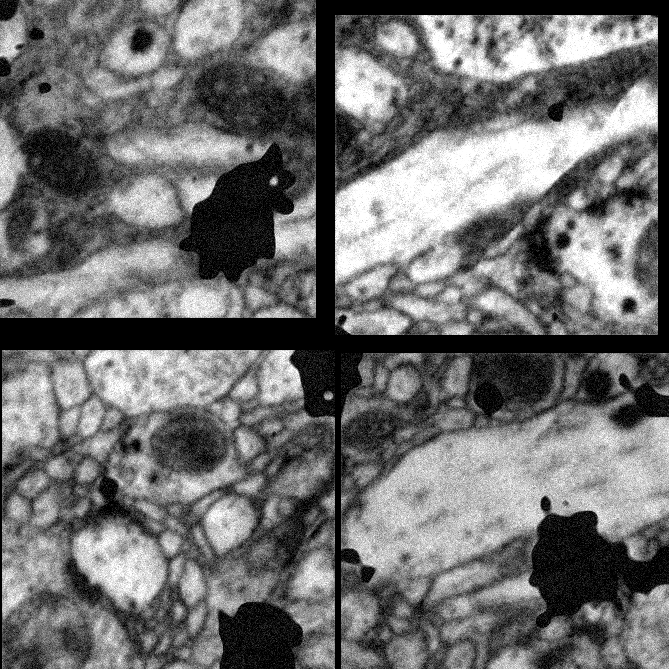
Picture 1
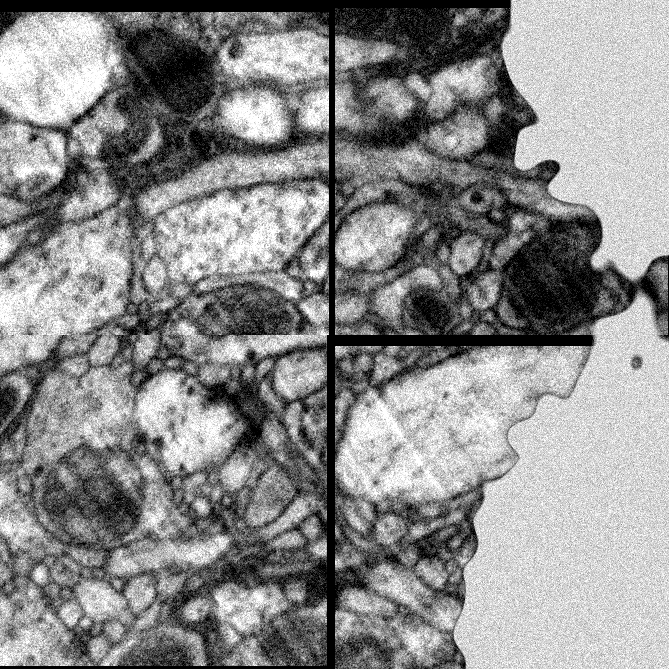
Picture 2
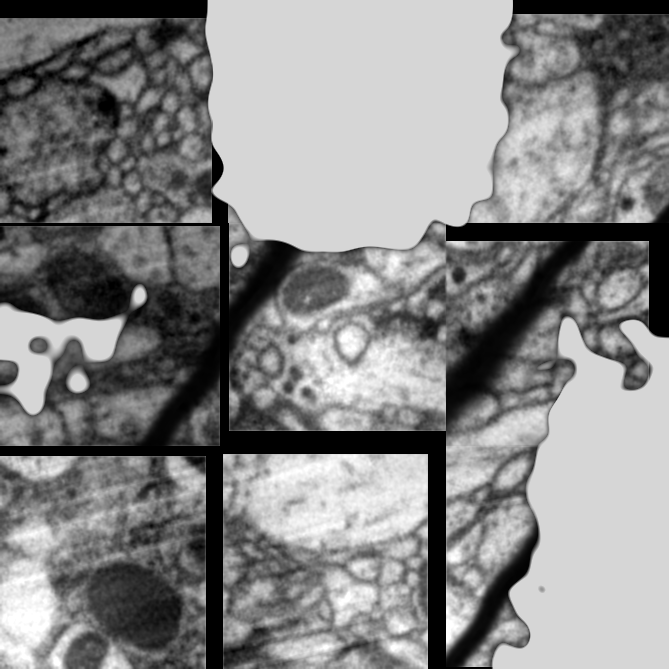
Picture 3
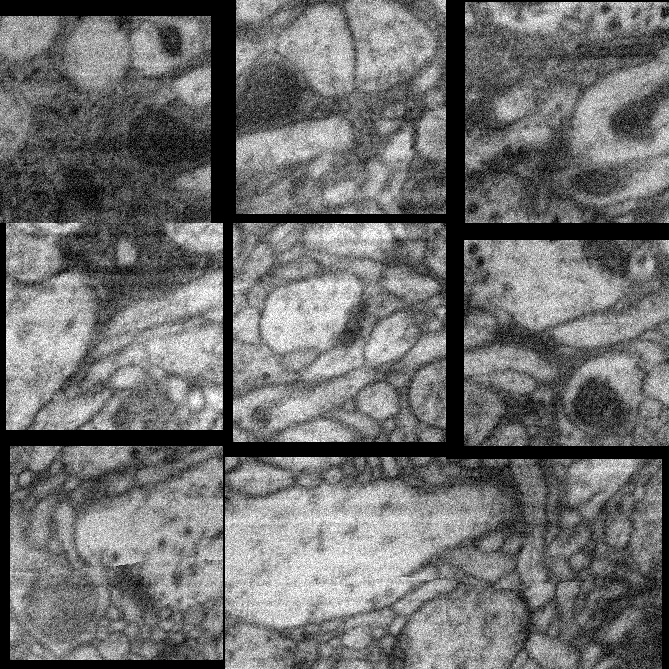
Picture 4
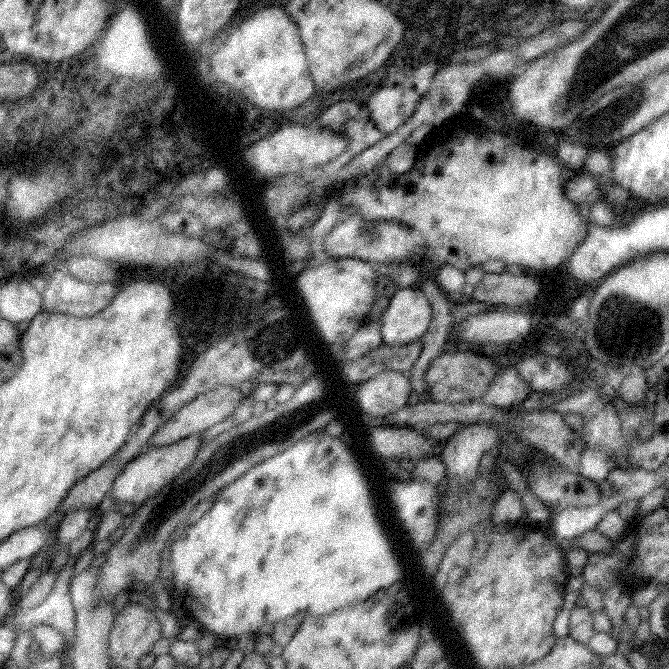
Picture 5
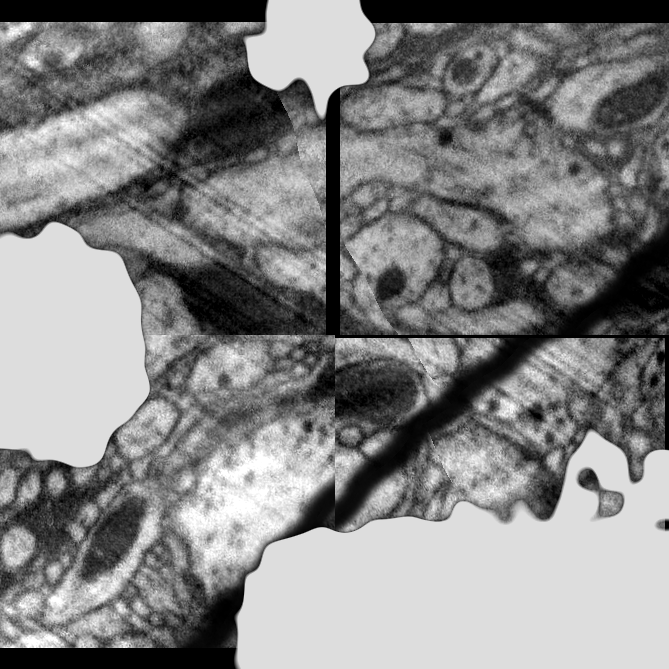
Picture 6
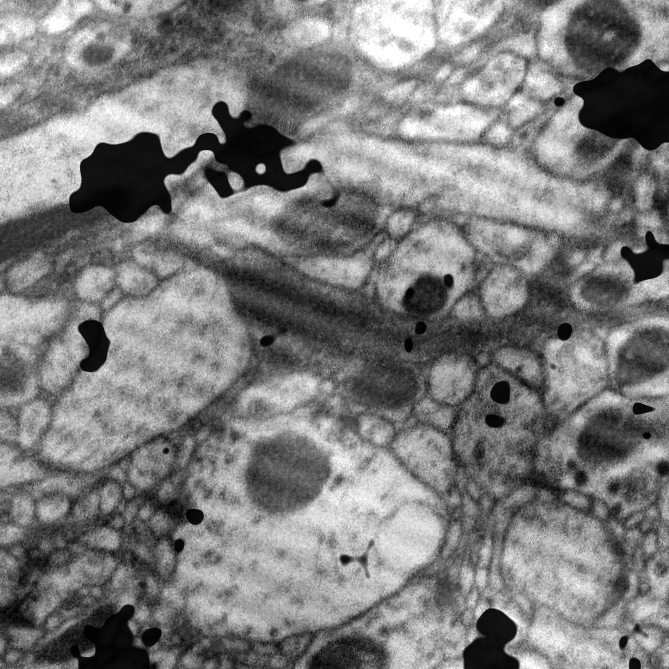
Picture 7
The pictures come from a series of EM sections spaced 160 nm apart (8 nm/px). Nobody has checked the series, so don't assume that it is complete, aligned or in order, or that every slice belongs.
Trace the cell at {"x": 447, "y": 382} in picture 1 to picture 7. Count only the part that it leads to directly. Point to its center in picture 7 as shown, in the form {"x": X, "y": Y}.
{"x": 450, "y": 380}

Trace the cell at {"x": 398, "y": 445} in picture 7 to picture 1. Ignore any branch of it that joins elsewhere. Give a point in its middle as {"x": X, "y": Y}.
{"x": 227, "y": 523}

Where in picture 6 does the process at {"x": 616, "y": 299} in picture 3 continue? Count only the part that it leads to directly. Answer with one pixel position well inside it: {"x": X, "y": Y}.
{"x": 472, "y": 285}

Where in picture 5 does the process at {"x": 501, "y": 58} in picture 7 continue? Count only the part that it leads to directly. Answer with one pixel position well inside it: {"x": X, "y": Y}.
{"x": 390, "y": 106}

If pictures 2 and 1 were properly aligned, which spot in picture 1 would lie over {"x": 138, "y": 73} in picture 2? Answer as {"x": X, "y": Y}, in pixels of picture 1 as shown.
{"x": 49, "y": 173}

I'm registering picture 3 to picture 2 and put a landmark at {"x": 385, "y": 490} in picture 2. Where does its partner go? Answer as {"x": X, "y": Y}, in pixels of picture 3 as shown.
{"x": 335, "y": 530}

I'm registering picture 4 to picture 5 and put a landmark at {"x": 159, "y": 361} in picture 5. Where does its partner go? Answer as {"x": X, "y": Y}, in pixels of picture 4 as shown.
{"x": 95, "y": 333}

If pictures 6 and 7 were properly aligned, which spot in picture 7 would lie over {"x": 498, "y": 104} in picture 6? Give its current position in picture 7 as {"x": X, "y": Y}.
{"x": 526, "y": 117}

